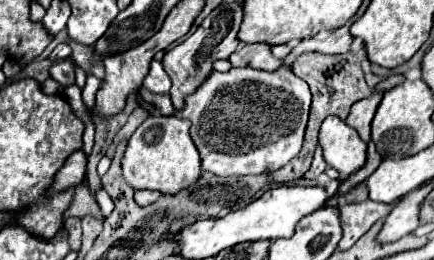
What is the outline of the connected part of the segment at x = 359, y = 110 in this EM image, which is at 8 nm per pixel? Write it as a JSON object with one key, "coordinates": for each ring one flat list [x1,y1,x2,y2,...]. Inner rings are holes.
{"coordinates":[[375,93,375,95,367,97,367,99,357,101,357,103,351,107,351,113,349,113,349,117,347,117,347,123,359,133,359,137,361,137,365,143,371,141,371,119,373,119,373,115,375,115,375,109,377,109,381,97,383,97,381,93]]}

